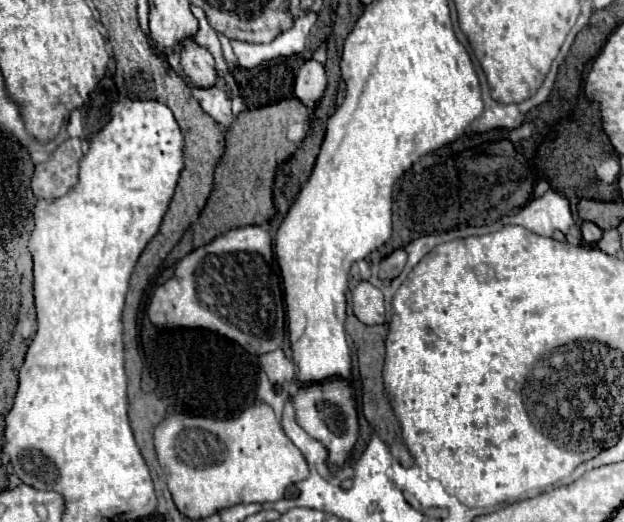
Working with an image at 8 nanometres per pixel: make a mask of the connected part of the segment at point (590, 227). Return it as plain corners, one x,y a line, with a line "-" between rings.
582,222
582,238
588,242
588,244
596,244
600,238
602,238
602,230
594,224
594,222

